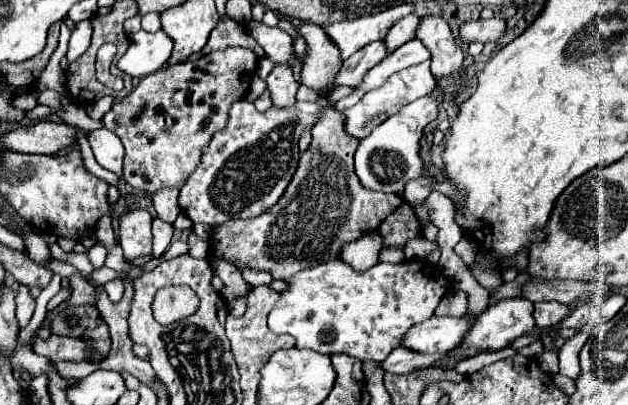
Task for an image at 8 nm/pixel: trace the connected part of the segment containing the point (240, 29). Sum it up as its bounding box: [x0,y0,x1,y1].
[203,17,265,57]

